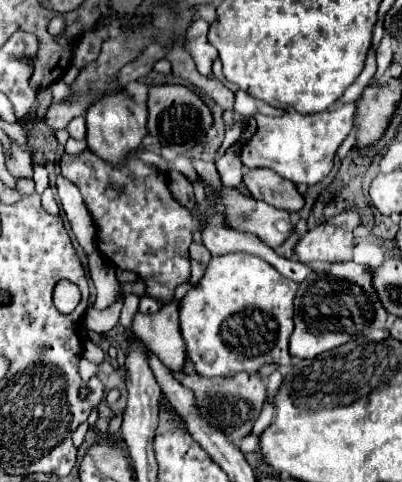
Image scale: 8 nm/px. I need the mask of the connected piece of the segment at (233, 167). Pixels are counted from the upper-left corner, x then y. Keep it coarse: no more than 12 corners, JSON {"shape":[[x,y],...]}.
{"shape":[[239,143],[216,159],[227,186],[253,198],[243,182]]}

